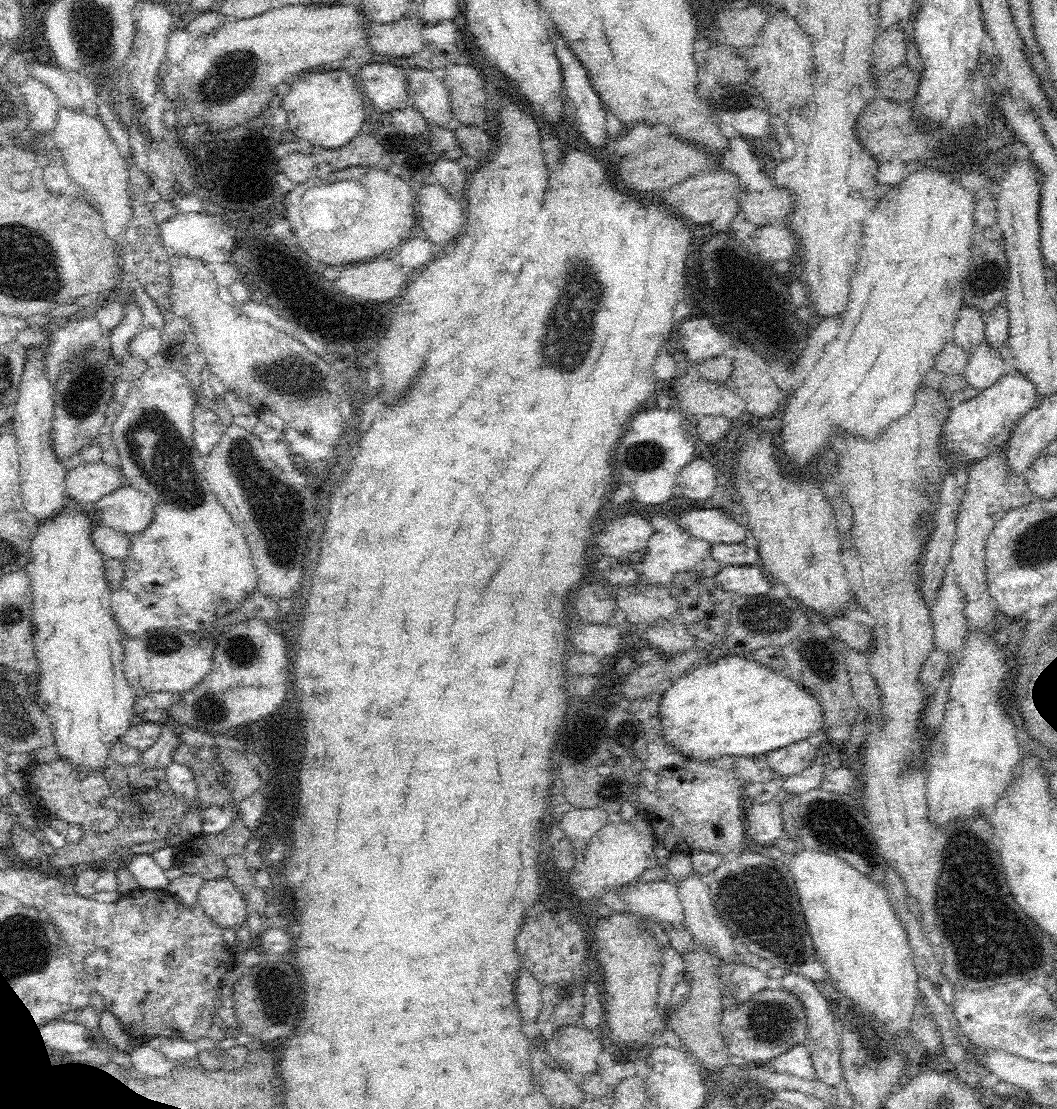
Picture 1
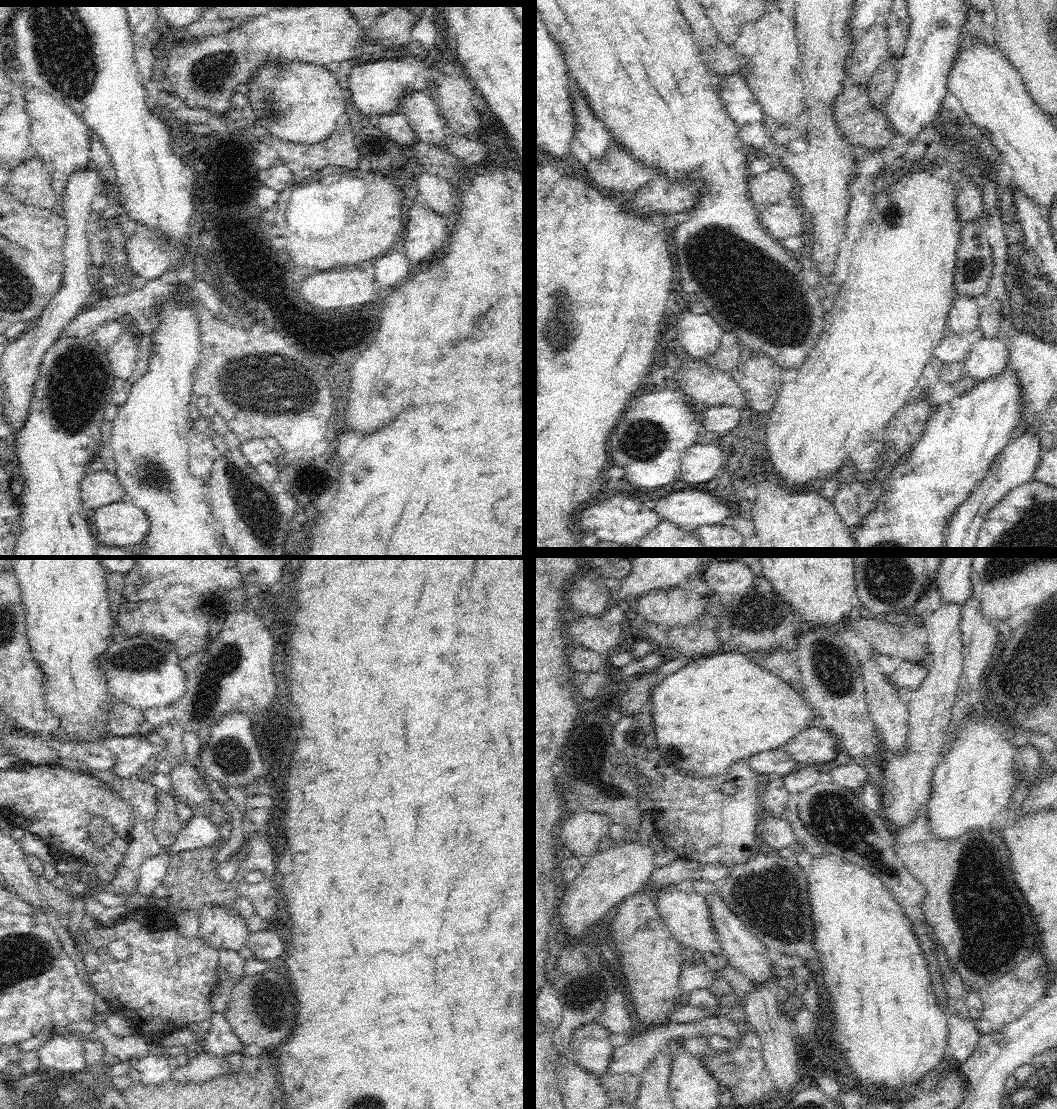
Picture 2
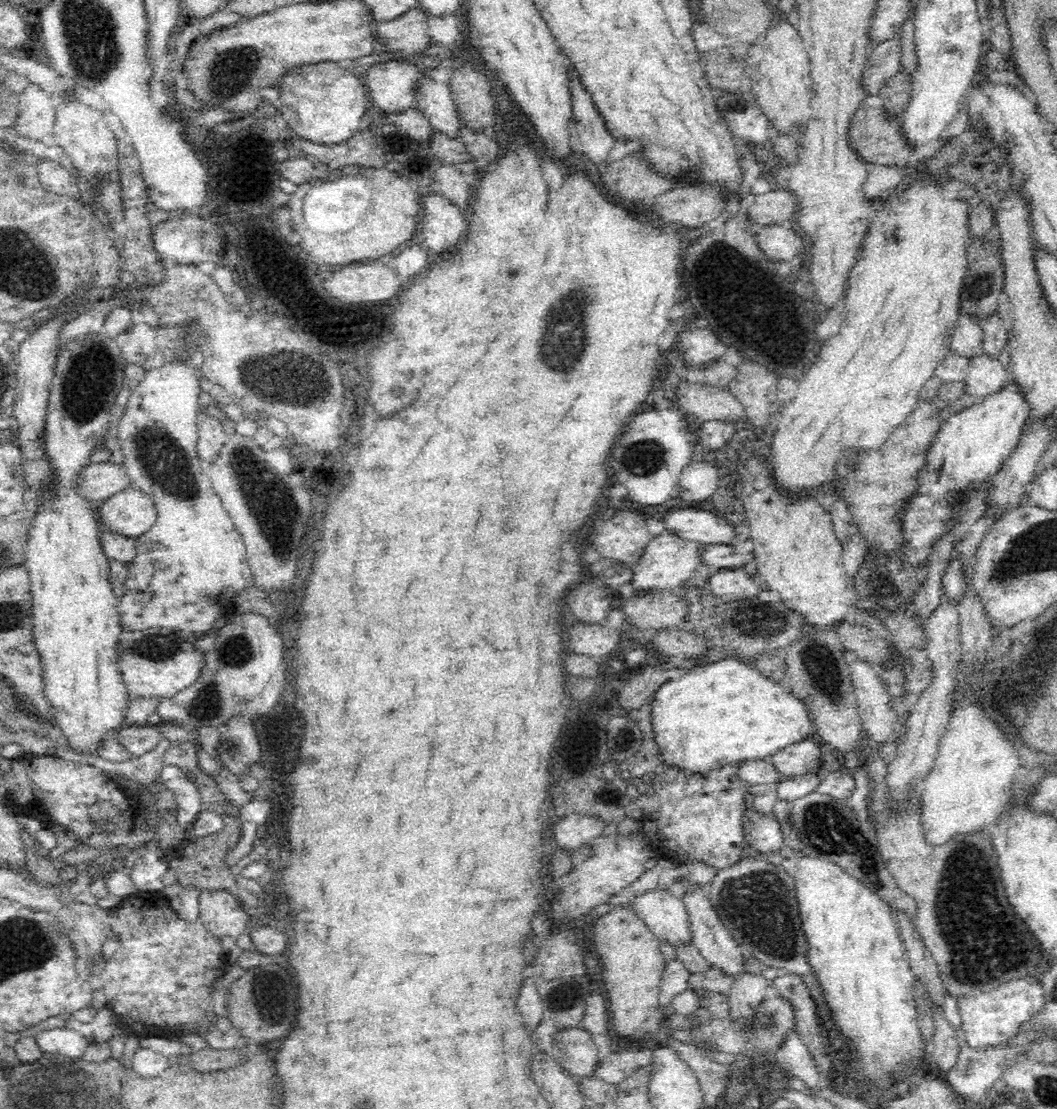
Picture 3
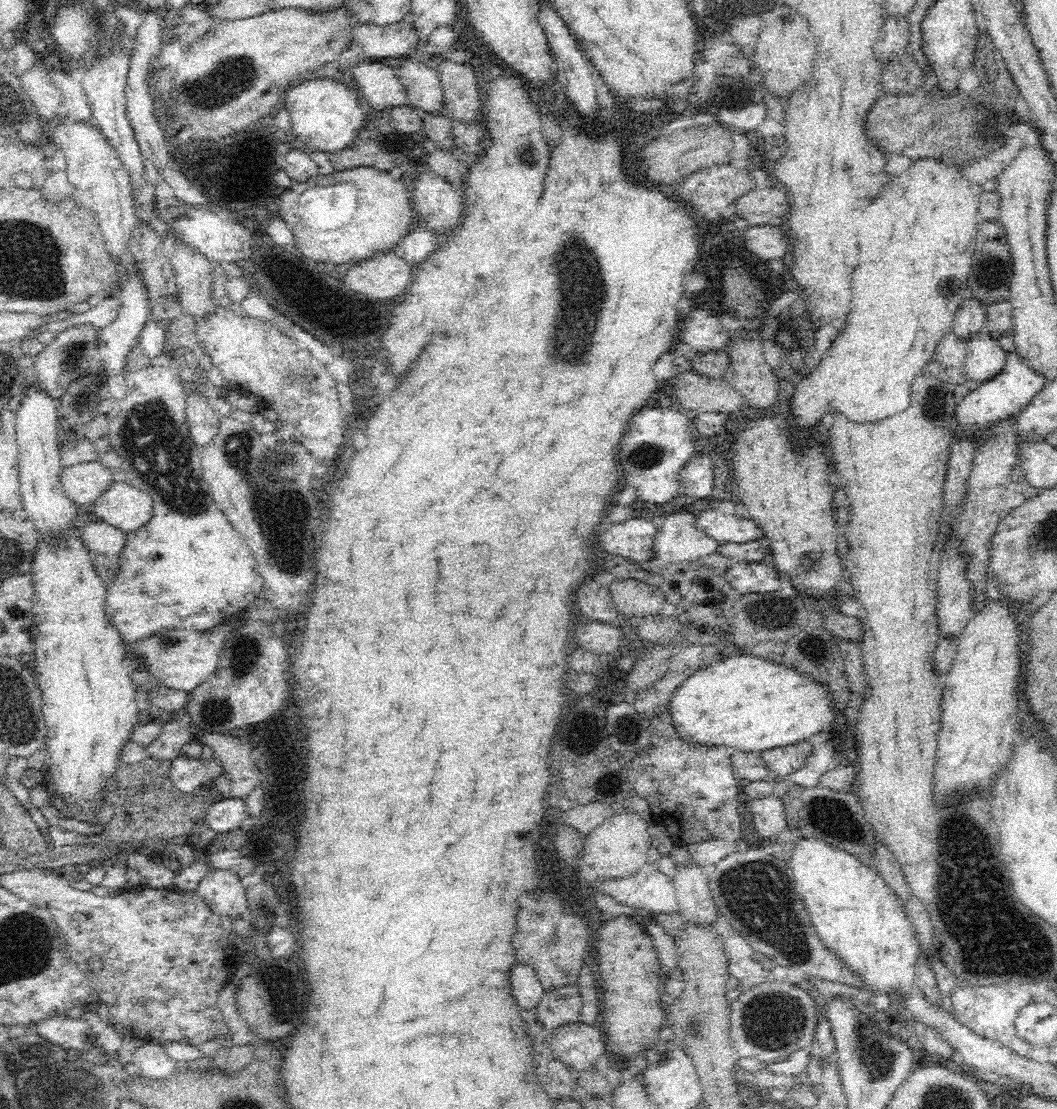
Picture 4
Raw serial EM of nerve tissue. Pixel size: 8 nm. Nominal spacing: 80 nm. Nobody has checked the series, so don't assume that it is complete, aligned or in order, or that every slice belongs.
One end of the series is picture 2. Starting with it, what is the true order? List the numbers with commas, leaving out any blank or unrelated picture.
2, 3, 1, 4

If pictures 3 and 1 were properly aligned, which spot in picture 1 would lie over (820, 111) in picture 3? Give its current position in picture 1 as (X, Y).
(820, 111)

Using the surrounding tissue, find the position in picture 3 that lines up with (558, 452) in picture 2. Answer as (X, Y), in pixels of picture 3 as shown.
(555, 468)

